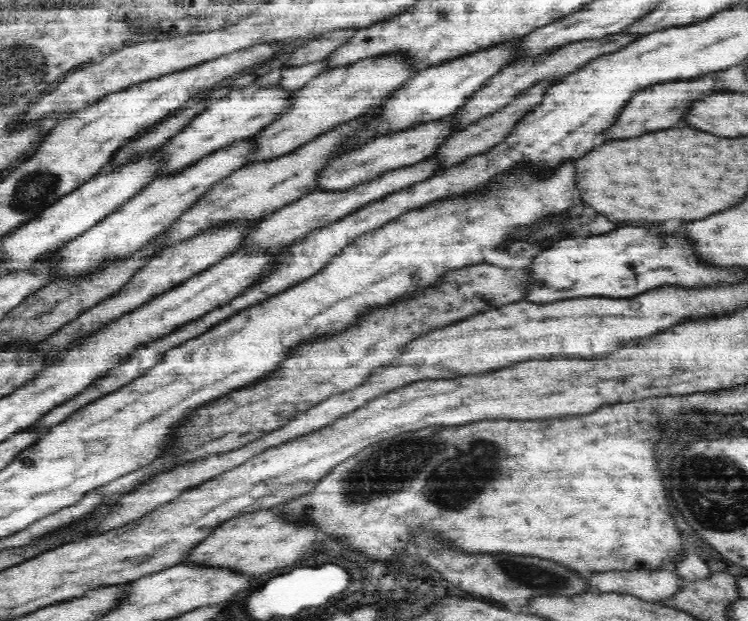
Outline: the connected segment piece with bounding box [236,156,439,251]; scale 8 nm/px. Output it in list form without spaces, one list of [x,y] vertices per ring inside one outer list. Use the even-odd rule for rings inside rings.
[[[430,156],[420,160],[420,162],[416,162],[416,164],[404,166],[404,168],[398,168],[398,170],[388,170],[379,178],[358,184],[349,190],[333,192],[316,190],[266,216],[260,222],[260,225],[249,236],[244,238],[242,246],[239,246],[236,250],[266,251],[267,248],[289,247],[295,240],[306,236],[313,230],[324,228],[330,223],[336,222],[337,219],[344,218],[344,216],[354,213],[371,202],[383,199],[390,193],[396,193],[431,178],[432,175],[436,174],[438,166],[439,162],[435,160],[435,156]]]

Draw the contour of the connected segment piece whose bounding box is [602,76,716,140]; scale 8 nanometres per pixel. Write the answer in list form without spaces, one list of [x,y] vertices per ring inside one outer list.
[[[700,76],[700,78],[688,80],[688,82],[658,84],[658,86],[652,86],[648,90],[638,91],[638,94],[634,94],[634,98],[630,100],[630,106],[626,106],[626,110],[622,112],[622,118],[618,118],[618,122],[614,126],[610,126],[610,130],[606,130],[606,134],[602,134],[602,136],[606,140],[618,140],[618,138],[642,136],[650,130],[668,128],[682,118],[682,114],[690,108],[692,100],[698,100],[700,96],[712,94],[712,92],[716,92],[712,76]]]

